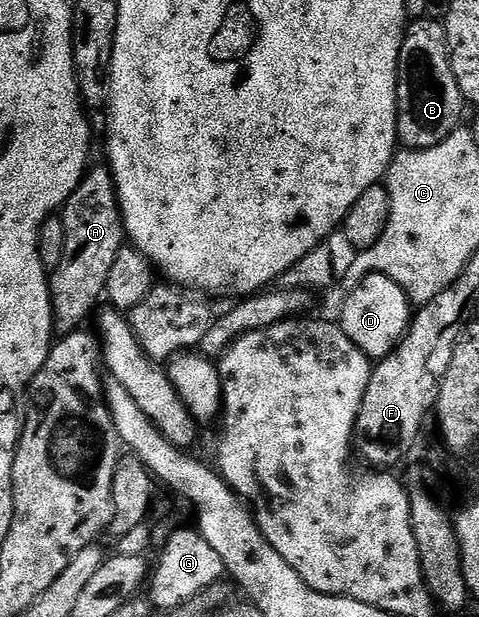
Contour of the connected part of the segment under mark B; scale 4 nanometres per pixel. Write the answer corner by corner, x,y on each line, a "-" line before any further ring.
418,19
406,27
397,67
397,138
409,150
439,146
439,142
446,140
462,123
463,101
459,82
455,82
455,74
451,74
445,25
440,19
429,19

